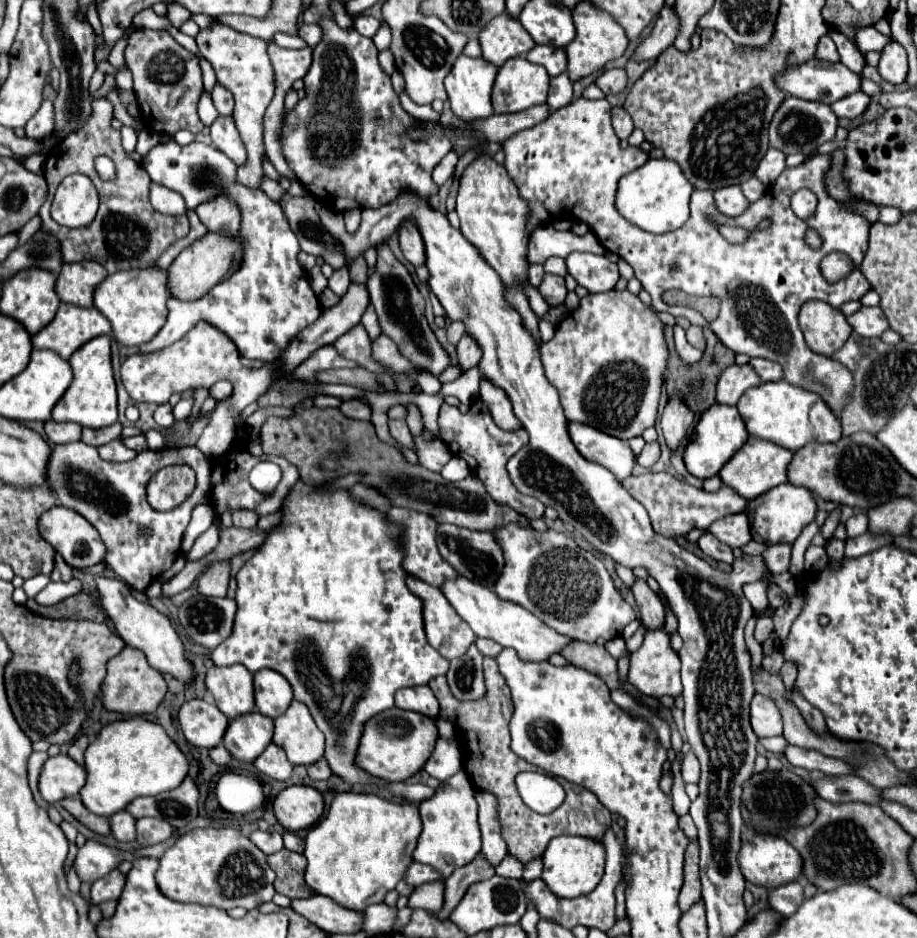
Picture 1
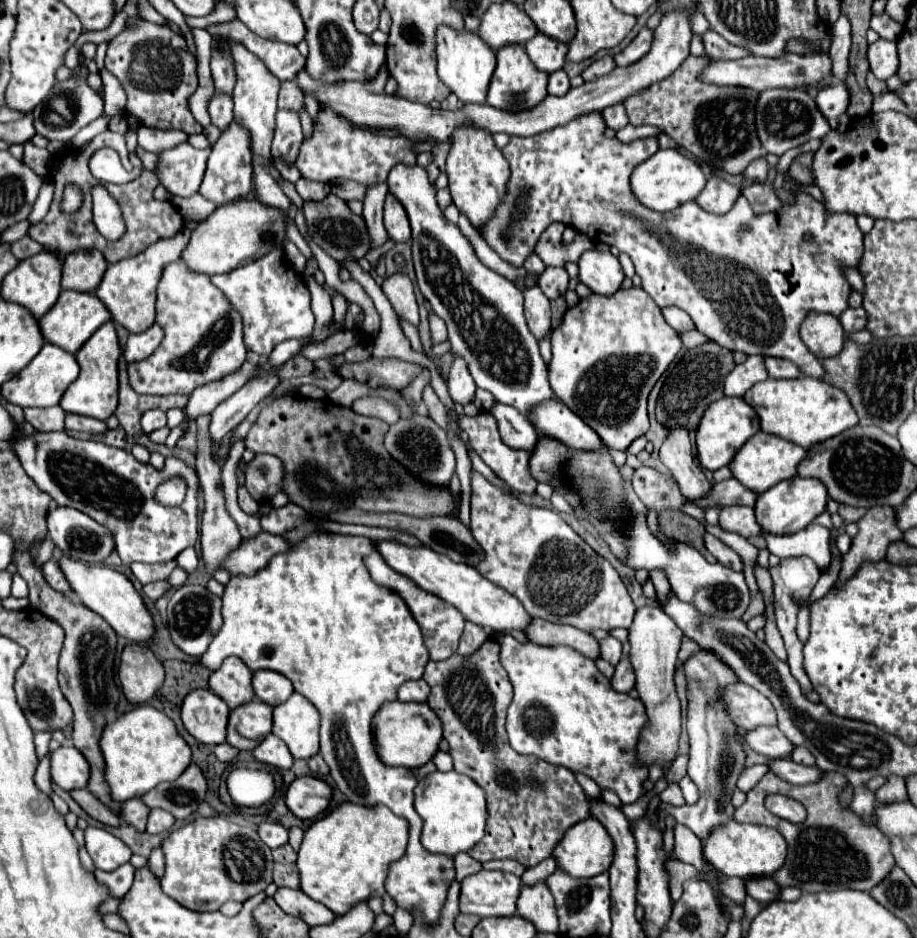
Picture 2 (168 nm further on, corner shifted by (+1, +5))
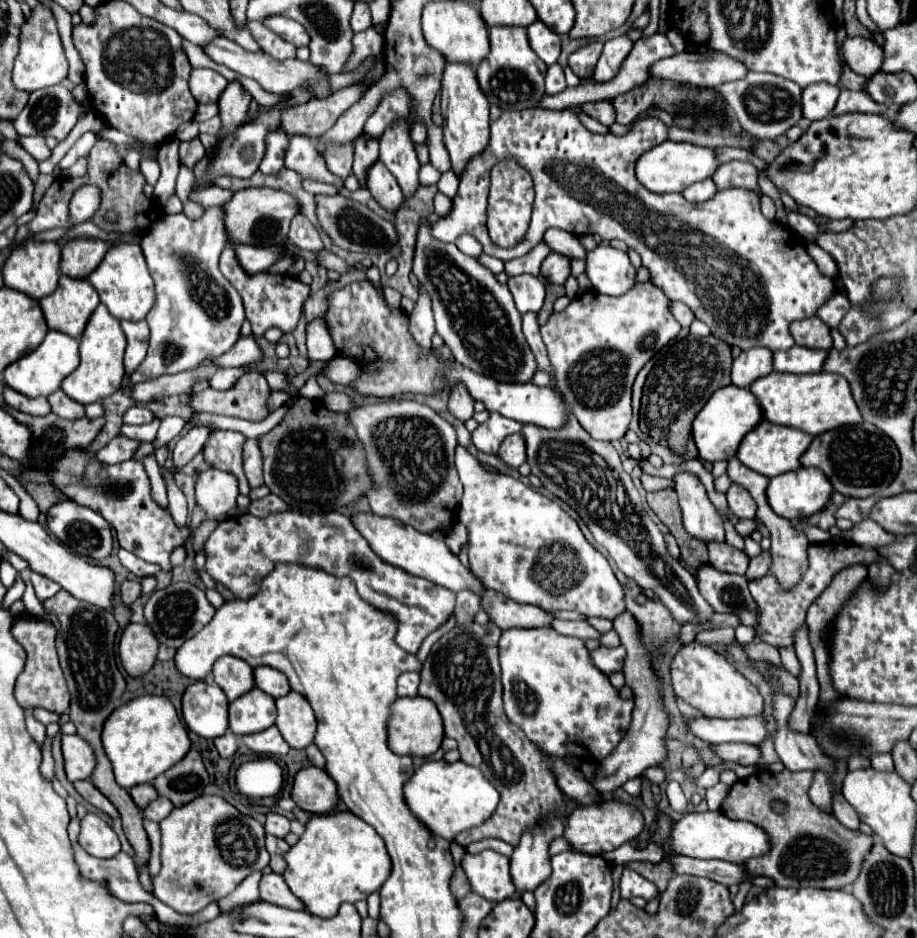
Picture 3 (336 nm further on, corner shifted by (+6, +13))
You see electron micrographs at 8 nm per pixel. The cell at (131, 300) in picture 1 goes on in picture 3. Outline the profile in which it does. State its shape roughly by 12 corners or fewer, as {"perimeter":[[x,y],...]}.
{"perimeter":[[136,242],[110,246],[88,276],[118,320],[144,320],[156,300]]}

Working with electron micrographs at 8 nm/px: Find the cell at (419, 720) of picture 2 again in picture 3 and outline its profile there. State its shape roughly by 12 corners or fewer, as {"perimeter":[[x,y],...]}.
{"perimeter":[[422,696],[396,698],[388,746],[430,756],[444,740],[442,716]]}

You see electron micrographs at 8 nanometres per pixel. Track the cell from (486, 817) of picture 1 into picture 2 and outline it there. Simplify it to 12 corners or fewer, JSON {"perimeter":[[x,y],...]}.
{"perimeter":[[469,854],[455,856],[457,880],[479,872],[479,860]]}

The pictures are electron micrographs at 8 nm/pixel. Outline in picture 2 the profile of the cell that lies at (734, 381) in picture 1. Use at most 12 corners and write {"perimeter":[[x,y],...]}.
{"perimeter":[[749,356],[725,378],[725,396],[767,380],[763,356]]}

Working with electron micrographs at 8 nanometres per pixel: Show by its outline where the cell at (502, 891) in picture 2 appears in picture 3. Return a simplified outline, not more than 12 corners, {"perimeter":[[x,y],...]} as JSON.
{"perimeter":[[464,852],[472,892],[500,902],[516,892],[508,858]]}

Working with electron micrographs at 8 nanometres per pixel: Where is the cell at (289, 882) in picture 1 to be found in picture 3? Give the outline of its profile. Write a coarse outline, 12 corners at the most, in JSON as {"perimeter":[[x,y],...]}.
{"perimeter":[[266,836],[270,868],[282,874],[284,854],[290,850],[282,838]]}

